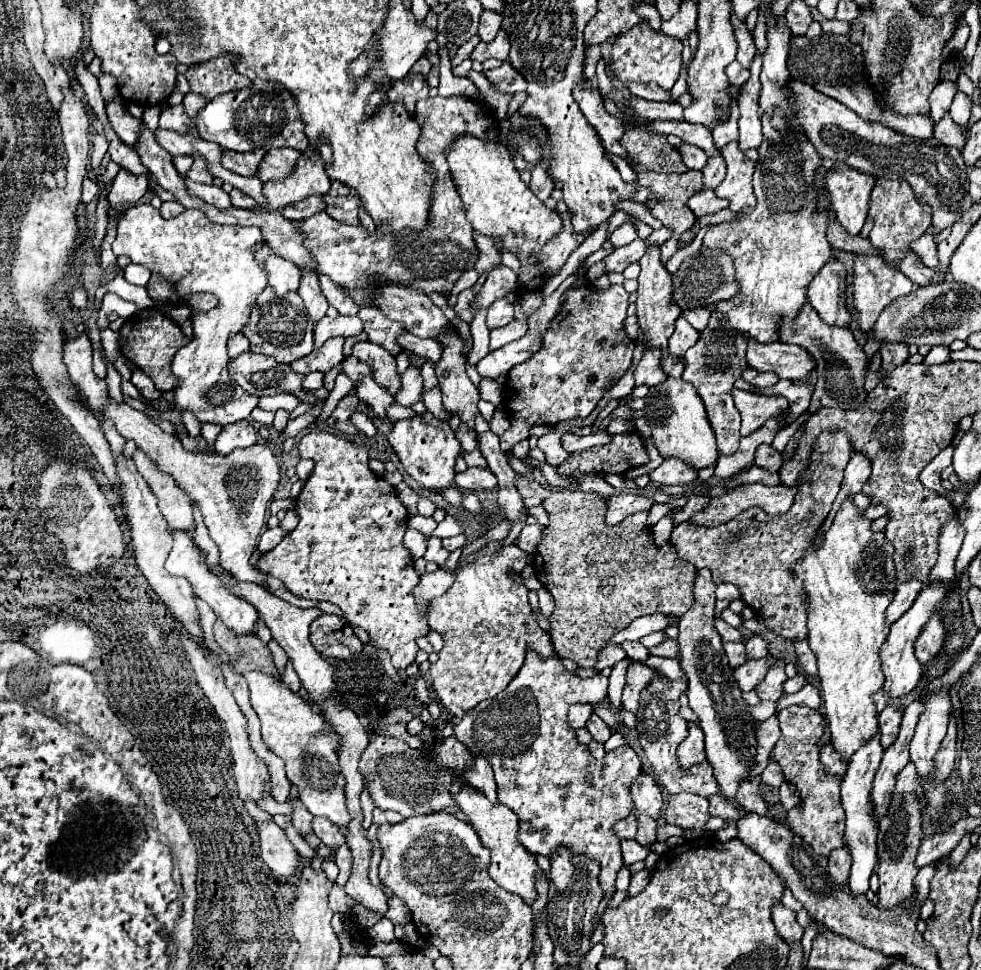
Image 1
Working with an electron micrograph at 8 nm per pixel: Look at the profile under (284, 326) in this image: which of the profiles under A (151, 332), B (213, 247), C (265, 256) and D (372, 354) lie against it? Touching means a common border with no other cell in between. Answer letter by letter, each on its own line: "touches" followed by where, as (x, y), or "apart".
A: apart
B: touches (252, 308)
C: touches (275, 293)
D: apart

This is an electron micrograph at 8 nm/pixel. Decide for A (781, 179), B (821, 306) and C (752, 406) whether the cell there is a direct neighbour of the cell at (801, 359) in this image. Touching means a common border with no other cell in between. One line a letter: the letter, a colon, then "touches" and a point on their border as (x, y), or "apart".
A: touches (758, 341)
B: apart
C: apart

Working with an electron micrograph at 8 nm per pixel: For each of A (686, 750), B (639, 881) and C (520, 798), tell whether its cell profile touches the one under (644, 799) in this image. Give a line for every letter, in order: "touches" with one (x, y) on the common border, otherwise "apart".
A: apart
B: apart
C: touches (630, 790)

